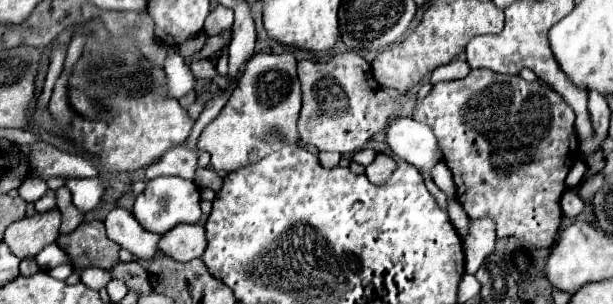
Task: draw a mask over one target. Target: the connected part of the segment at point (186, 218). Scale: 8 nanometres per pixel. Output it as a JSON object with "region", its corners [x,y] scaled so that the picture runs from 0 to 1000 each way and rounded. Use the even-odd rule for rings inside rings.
{"region":[[[258,582],[238,602],[238,622],[222,648],[222,668],[215,681],[219,720],[245,760],[268,773],[290,734],[323,734],[326,720],[326,622],[320,615],[316,595],[290,589],[290,582]]]}

